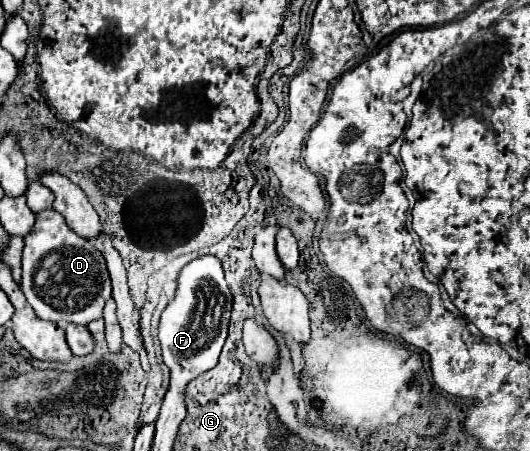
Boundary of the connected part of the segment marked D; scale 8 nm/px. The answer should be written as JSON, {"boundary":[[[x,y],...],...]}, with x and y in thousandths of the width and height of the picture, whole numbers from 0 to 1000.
{"boundary":[[[83,466],[79,475],[68,479],[64,510],[45,528],[45,563],[42,563],[42,625],[38,625],[42,647],[49,652],[49,665],[57,678],[68,687],[68,696],[79,710],[98,710],[109,718],[166,718],[174,710],[192,705],[196,674],[211,661],[208,656],[208,612],[200,581],[192,572],[192,559],[181,554],[181,545],[140,519],[121,483],[106,466]]]}

